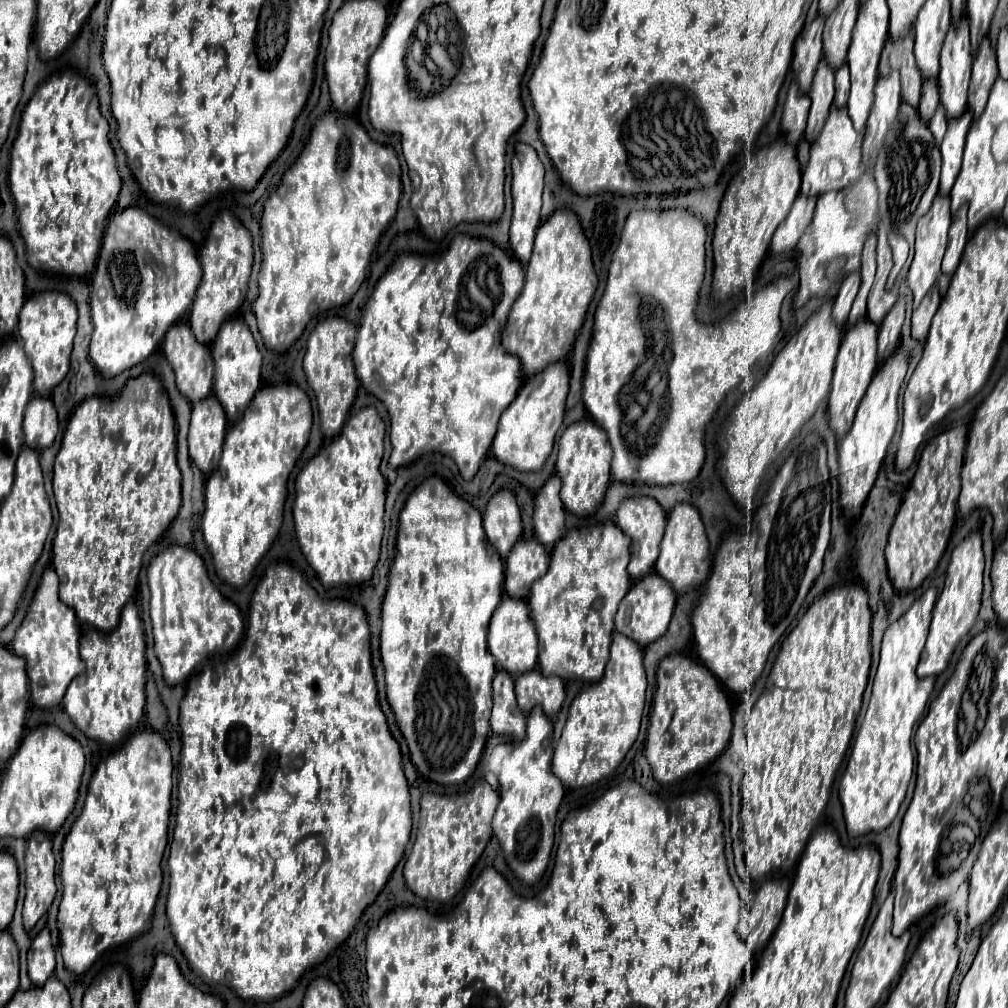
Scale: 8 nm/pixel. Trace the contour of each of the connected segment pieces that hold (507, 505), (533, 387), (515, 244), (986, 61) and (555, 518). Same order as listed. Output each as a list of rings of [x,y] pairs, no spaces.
[[[509,489],[499,491],[495,497],[491,497],[483,515],[483,527],[489,543],[505,559],[523,531],[519,507]]]
[[[553,363],[535,377],[527,379],[515,401],[501,413],[491,455],[499,463],[509,465],[523,473],[541,471],[541,467],[551,455],[557,429],[563,423],[567,391],[569,391],[569,371],[565,363]]]
[[[519,143],[515,149],[515,157],[511,161],[513,167],[513,221],[511,221],[511,253],[515,255],[515,259],[525,267],[531,259],[531,249],[533,249],[533,241],[535,241],[535,233],[541,225],[541,203],[543,203],[543,165],[537,157],[537,153],[533,151],[533,147]]]
[[[983,39],[979,53],[973,61],[973,75],[971,75],[971,85],[969,85],[969,111],[973,113],[973,119],[981,117],[997,75],[999,73],[997,73],[995,51],[989,39]]]
[[[553,475],[535,495],[535,513],[533,513],[535,539],[547,549],[555,545],[565,525],[565,507],[561,503],[559,489],[561,489],[561,479]]]

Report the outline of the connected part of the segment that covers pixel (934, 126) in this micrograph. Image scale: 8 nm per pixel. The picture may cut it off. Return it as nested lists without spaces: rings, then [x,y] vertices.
[[[939,105],[939,109],[937,109],[937,113],[935,113],[935,117],[929,121],[929,129],[931,129],[933,137],[935,137],[935,143],[941,145],[943,135],[945,135],[945,131],[947,131],[947,117],[945,117],[945,111],[943,111],[941,105]]]

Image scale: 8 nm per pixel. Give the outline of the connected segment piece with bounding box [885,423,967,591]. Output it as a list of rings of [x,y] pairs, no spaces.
[[[955,423],[949,431],[933,437],[921,453],[921,465],[917,467],[917,473],[905,493],[905,499],[889,533],[889,545],[885,549],[889,579],[897,591],[917,589],[937,567],[943,551],[947,549],[947,541],[955,525],[965,441],[967,425]]]

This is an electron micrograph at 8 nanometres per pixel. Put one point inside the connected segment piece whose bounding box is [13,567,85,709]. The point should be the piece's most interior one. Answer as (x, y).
(48, 639)

